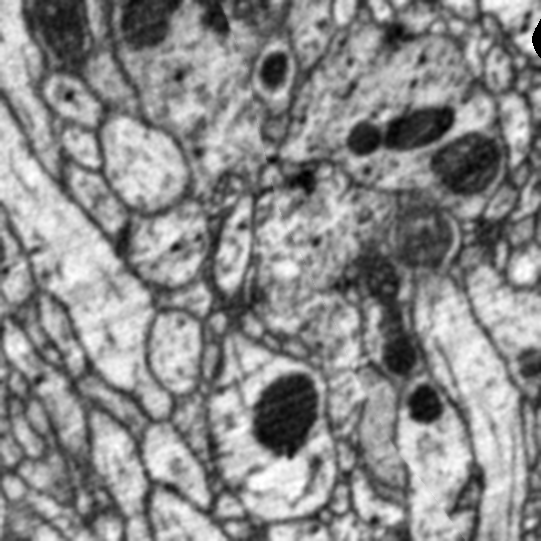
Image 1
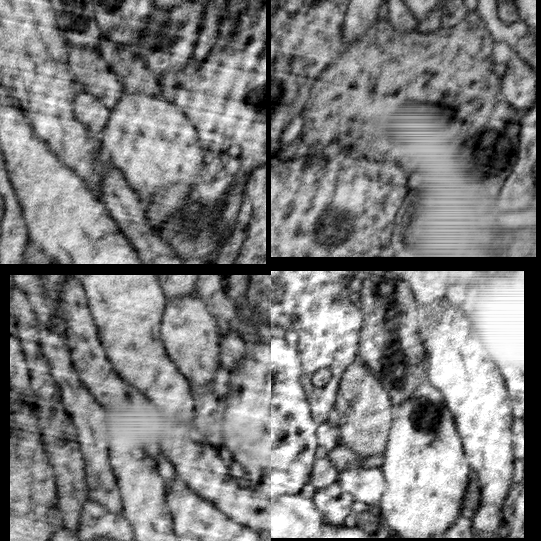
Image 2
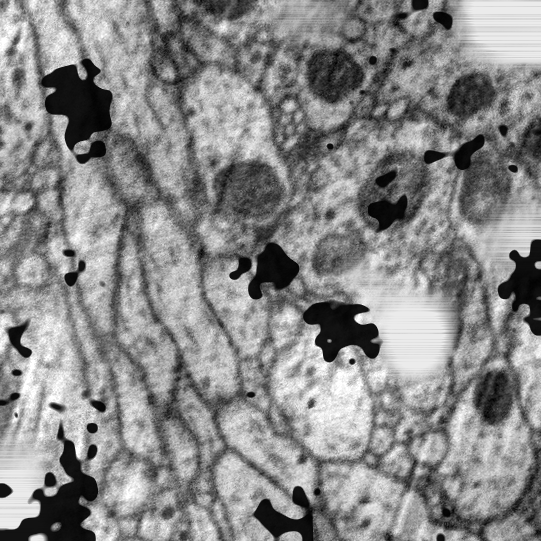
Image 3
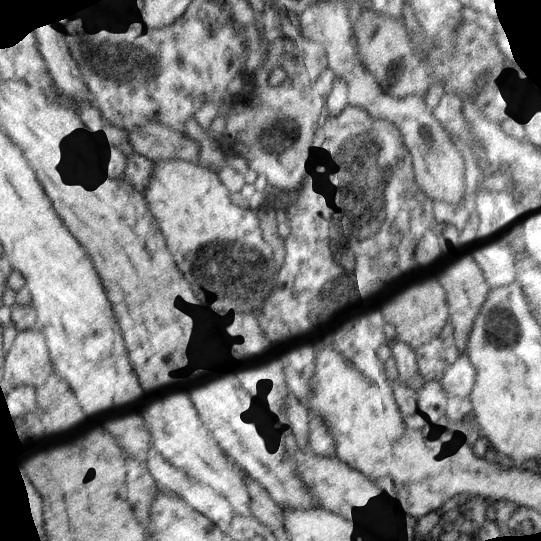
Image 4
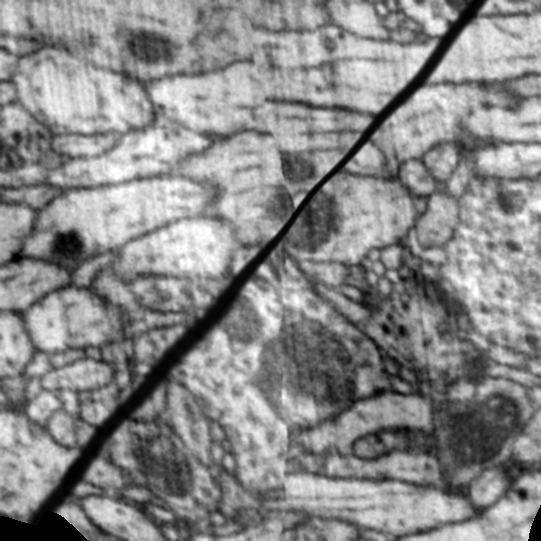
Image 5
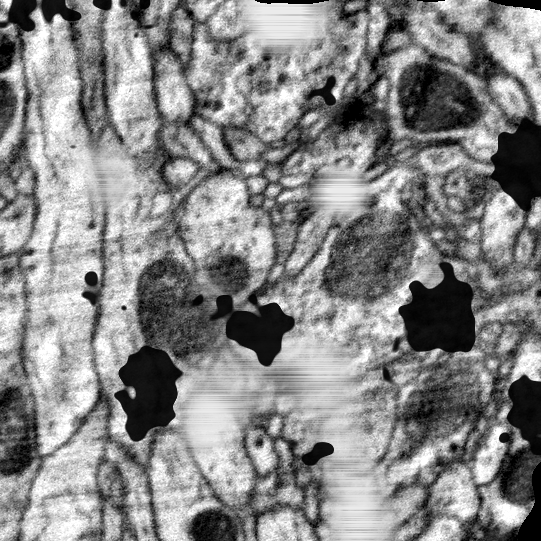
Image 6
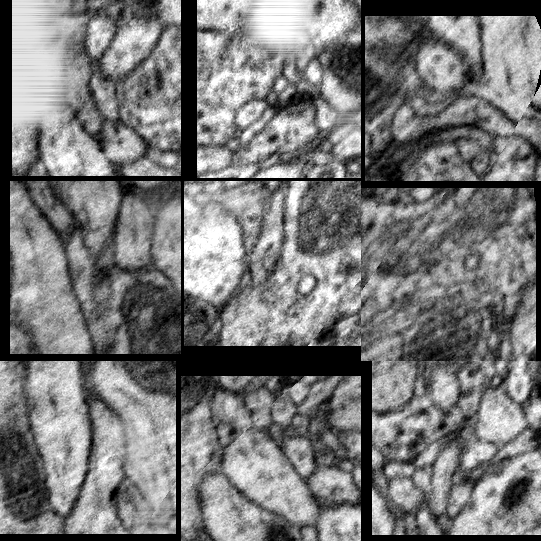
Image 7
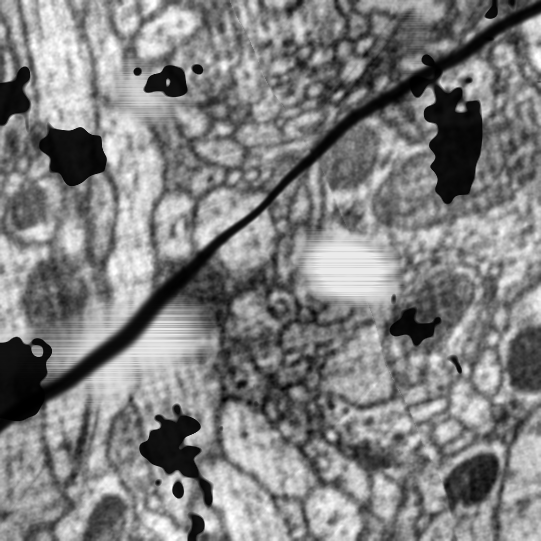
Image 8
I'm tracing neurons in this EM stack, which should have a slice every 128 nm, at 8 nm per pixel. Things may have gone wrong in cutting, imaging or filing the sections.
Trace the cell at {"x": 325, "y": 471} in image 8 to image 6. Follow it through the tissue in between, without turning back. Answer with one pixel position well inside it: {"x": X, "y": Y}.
{"x": 278, "y": 488}

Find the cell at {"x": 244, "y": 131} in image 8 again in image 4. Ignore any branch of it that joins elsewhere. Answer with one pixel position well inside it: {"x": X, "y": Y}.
{"x": 156, "y": 141}

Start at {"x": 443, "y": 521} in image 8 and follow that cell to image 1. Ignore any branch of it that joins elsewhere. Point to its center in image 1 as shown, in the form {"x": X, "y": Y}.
{"x": 433, "y": 461}

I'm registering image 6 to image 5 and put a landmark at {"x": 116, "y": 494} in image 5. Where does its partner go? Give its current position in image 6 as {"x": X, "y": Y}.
{"x": 476, "y": 445}

